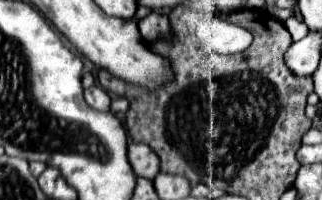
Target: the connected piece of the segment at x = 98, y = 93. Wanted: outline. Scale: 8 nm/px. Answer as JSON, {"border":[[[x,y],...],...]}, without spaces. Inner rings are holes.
{"border":[[[91,86],[85,90],[85,100],[91,108],[95,110],[109,110],[109,104],[111,104],[111,98],[109,94],[101,88],[101,86]]]}

